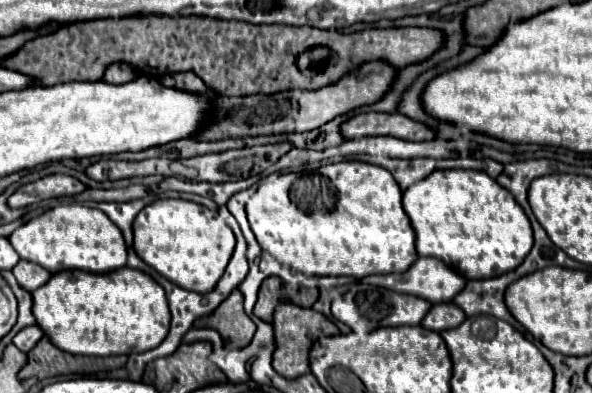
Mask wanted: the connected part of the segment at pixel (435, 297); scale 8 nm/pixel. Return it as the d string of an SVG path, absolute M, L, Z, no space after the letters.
M418 258L406 272L368 276L364 282L422 296L433 304L450 302L466 286L466 278L438 258Z

